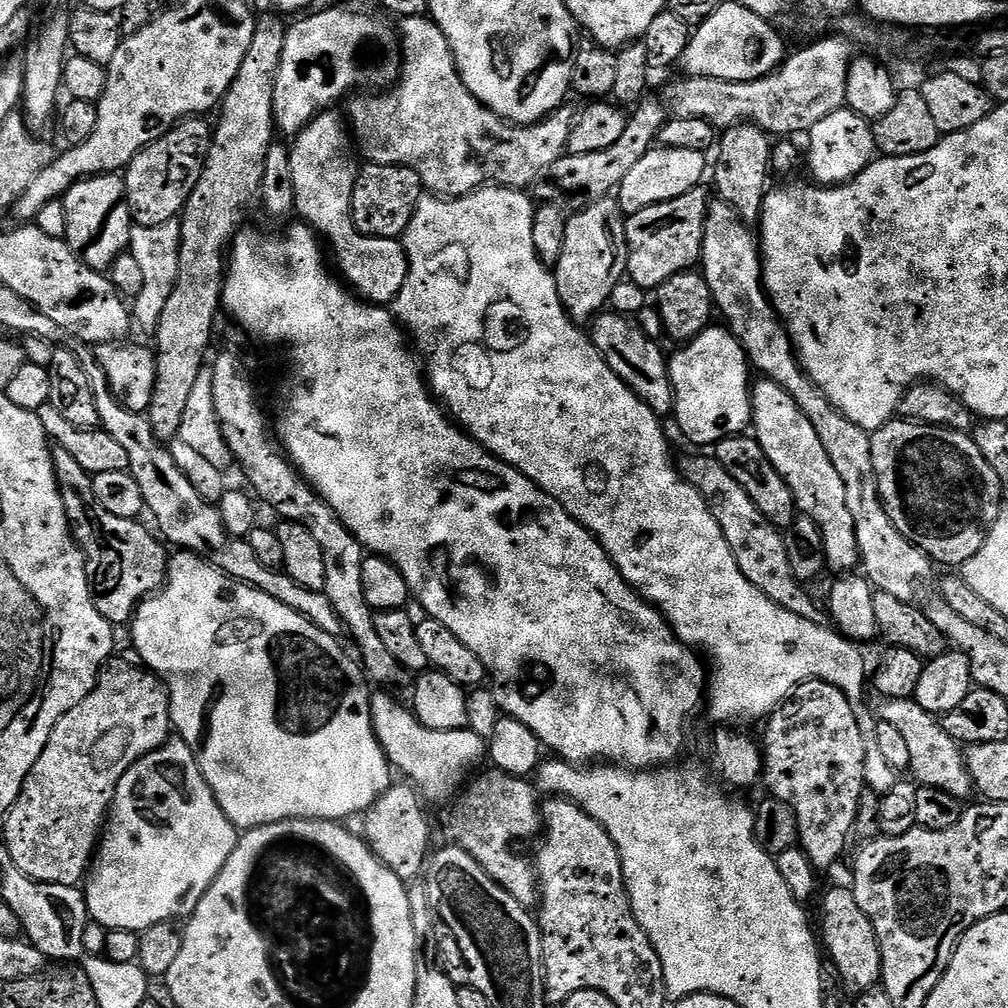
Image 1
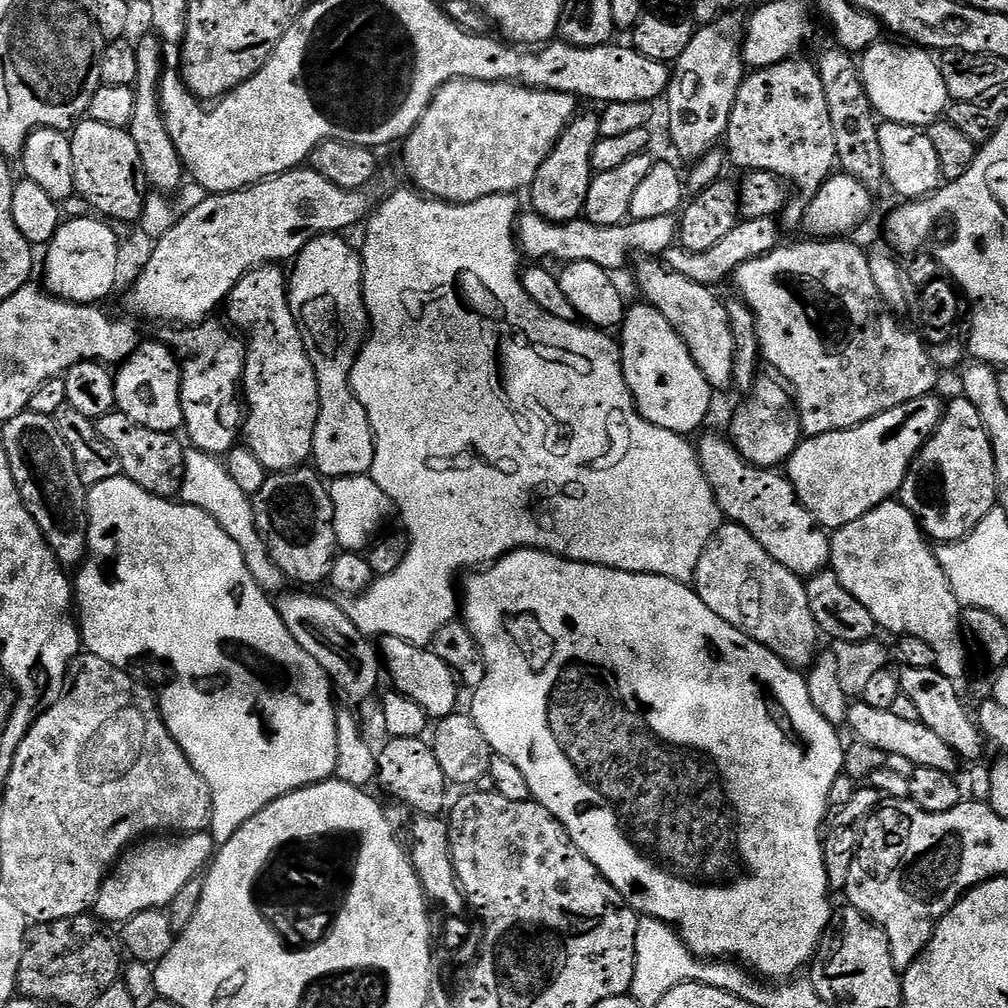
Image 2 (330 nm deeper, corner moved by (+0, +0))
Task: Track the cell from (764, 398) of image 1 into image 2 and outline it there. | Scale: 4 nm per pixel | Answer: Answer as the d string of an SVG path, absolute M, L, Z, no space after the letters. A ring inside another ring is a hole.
M644 258L636 268L636 284L645 301L657 308L674 326L674 330L686 342L686 350L690 350L690 358L702 370L702 378L714 390L733 387L732 371L734 370L734 334L730 330L728 310L725 301L715 296L713 289L682 272L673 272L659 259Z

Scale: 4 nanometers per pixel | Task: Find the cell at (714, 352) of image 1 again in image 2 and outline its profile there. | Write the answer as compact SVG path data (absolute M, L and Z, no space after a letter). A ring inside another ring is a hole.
M639 303L625 311L623 323L618 328L626 386L642 418L654 422L654 426L662 426L662 430L691 437L691 432L701 431L699 428L712 408L714 389L702 378L702 370L698 370L694 358L690 358L690 350L686 350L686 342L682 342L674 326L670 326L651 304Z

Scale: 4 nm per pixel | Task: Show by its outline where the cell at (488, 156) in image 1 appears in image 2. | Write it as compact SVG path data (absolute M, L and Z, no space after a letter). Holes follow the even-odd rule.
M451 80L446 82L436 91L430 106L422 114L422 118L414 126L414 130L403 141L404 147L404 168L408 171L408 176L413 180L415 187L419 189L425 197L433 200L445 200L448 204L469 204L478 202L478 198L487 196L499 196L501 194L519 193L519 188L528 190L532 187L535 175L538 174L539 167L546 159L549 152L558 142L560 135L567 126L578 115L577 97L570 92L555 92L554 90L544 90L543 88L526 88L523 84L509 84L506 80L498 82L486 82L485 80Z

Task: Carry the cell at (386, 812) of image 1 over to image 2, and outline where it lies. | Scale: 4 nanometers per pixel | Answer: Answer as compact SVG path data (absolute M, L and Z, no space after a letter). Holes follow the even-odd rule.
M392 738L389 744L379 749L376 757L378 769L378 784L392 795L391 799L397 804L405 804L415 812L427 816L440 816L444 808L444 788L446 781L442 774L442 766L438 766L438 758L434 754L431 743L427 739Z

